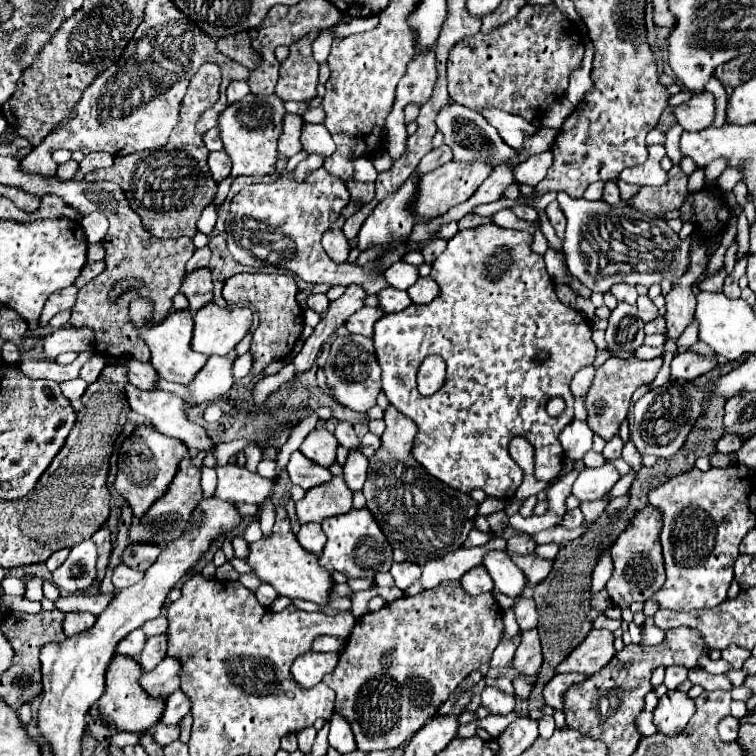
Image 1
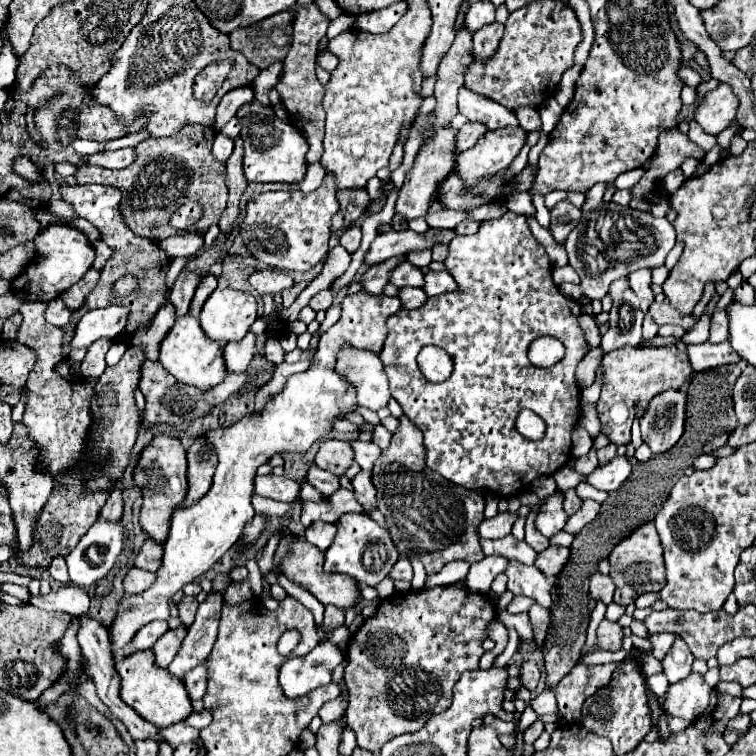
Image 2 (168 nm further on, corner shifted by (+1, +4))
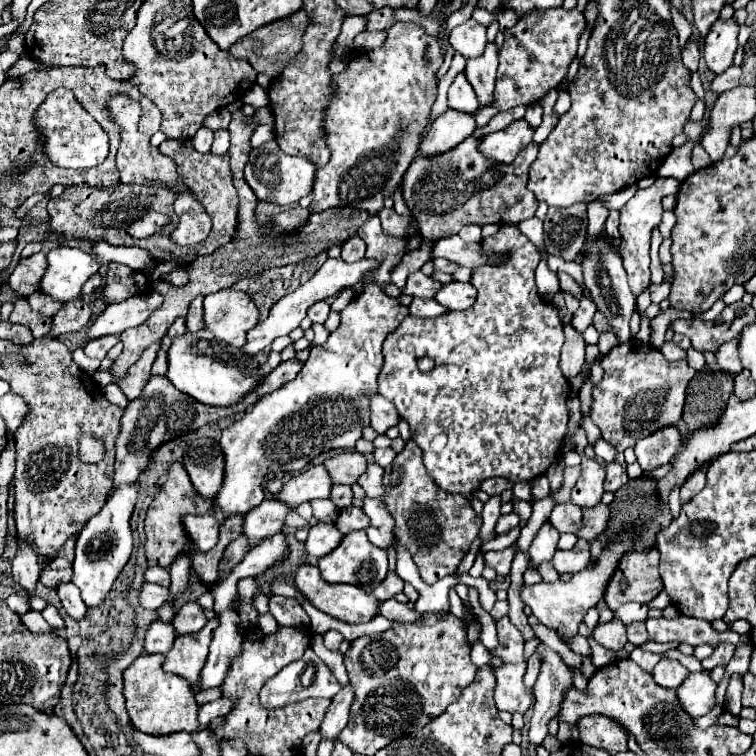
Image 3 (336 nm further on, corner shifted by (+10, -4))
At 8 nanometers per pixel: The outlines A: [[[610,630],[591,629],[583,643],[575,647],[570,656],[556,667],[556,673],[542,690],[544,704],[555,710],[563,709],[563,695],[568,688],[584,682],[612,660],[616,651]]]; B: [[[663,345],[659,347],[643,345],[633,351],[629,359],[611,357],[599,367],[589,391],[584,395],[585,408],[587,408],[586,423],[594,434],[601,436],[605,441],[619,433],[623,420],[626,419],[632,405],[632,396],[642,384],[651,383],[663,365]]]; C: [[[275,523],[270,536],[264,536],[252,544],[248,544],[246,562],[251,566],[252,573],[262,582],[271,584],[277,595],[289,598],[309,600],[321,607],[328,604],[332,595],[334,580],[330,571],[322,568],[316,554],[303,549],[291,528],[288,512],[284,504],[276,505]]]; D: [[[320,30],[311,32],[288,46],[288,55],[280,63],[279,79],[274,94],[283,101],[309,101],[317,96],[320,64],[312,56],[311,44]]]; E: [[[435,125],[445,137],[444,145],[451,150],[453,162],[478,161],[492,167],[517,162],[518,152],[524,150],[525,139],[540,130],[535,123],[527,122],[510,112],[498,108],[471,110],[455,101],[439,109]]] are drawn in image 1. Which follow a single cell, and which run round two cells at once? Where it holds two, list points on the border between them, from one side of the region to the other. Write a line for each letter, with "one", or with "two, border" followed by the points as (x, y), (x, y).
A: two, border (556, 673), (576, 672), (587, 676)
B: two, border (632, 356), (640, 359), (661, 356)
C: one
D: one
E: two, border (480, 111), (479, 113), (498, 134), (518, 151)

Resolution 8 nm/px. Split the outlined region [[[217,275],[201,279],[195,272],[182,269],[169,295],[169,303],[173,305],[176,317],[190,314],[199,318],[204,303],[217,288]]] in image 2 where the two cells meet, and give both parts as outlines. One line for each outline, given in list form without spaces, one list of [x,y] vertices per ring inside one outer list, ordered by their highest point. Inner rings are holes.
[[[182,269],[176,283],[169,295],[169,303],[173,305],[176,317],[185,316],[189,313],[189,308],[196,292],[196,287],[201,278],[195,272],[189,272]]]
[[[217,275],[206,276],[204,279],[201,279],[196,287],[196,292],[194,293],[193,300],[189,308],[189,314],[194,316],[194,318],[199,318],[204,303],[208,299],[208,296],[211,296],[212,293],[217,288]]]

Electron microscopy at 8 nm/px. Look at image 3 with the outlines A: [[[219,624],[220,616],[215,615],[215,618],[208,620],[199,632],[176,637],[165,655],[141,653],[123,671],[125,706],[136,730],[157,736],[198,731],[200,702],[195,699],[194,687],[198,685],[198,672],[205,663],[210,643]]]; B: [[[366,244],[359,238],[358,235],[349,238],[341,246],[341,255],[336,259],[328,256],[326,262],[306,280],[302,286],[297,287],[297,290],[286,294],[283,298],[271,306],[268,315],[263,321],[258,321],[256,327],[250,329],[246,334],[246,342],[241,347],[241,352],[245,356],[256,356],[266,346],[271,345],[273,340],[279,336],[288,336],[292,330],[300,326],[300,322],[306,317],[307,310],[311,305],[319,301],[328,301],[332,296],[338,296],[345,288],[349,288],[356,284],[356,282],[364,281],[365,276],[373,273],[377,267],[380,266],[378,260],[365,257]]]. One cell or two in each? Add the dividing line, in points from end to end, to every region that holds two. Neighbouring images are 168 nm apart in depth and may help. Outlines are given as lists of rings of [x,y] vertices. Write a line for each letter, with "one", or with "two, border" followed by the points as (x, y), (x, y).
A: two, border (164, 655), (161, 661), (162, 668), (167, 672), (180, 675), (193, 687)
B: two, border (339, 257), (347, 262), (364, 257)

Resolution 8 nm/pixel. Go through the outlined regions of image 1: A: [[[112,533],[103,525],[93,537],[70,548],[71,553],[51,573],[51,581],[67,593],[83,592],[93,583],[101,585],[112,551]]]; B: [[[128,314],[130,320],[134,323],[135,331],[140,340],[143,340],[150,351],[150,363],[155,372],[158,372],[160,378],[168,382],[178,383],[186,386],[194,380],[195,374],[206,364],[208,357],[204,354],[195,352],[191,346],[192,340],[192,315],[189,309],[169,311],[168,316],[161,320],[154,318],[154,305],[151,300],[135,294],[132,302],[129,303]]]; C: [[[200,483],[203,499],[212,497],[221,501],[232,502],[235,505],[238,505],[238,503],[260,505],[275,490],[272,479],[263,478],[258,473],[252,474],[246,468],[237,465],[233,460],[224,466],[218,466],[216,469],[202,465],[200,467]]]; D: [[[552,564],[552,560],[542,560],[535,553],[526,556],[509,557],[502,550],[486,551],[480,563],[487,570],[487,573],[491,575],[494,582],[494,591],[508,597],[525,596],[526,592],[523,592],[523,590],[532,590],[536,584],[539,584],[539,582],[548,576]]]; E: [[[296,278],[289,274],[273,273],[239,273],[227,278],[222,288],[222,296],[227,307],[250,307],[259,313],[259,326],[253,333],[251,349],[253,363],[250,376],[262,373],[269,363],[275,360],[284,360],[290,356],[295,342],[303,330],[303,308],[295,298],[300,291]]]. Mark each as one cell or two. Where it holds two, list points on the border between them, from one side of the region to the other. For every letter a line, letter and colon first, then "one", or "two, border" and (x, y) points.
A: two, border (90, 538), (97, 549), (94, 582)
B: one
C: two, border (216, 469), (216, 485), (212, 496)
D: two, border (512, 557), (511, 560), (524, 575), (526, 586), (529, 589)
E: one

